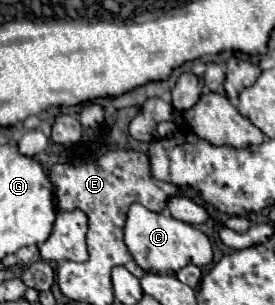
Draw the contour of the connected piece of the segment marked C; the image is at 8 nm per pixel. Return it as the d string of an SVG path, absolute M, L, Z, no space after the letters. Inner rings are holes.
M133 204L127 212L127 222L125 222L125 244L133 256L133 260L145 270L145 272L165 272L165 274L175 274L187 264L195 264L199 268L207 266L213 260L213 248L209 238L195 226L181 222L173 218L167 212L155 214L143 208L141 204Z

